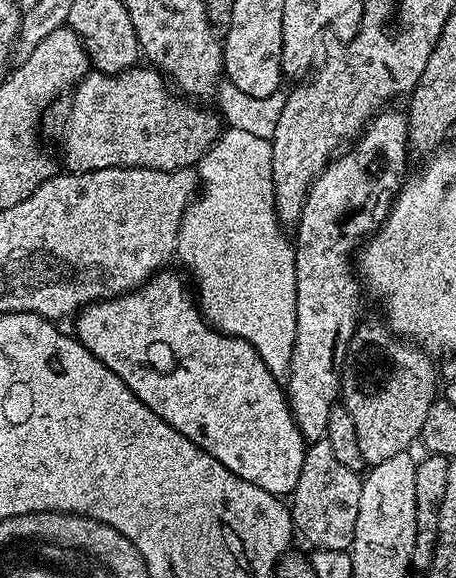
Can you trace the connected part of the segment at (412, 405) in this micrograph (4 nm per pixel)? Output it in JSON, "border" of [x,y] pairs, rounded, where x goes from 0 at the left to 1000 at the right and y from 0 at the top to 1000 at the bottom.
{"border":[[[814,555],[807,562],[789,561],[770,581],[752,623],[748,699],[761,706],[765,718],[774,718],[774,734],[783,737],[783,768],[807,806],[844,801],[844,794],[862,794],[862,787],[895,782],[904,775],[899,770],[919,763],[923,739],[932,739],[932,718],[941,718],[941,704],[958,692],[958,631],[945,625],[952,623],[921,599],[877,587],[840,559],[829,562]]]}

